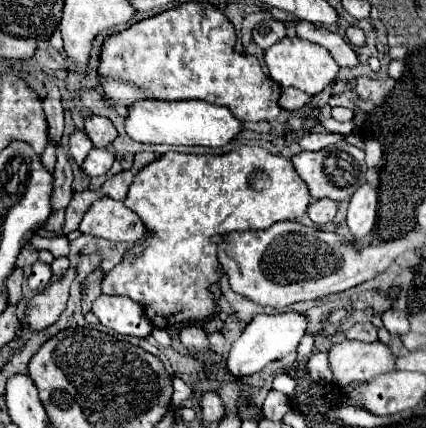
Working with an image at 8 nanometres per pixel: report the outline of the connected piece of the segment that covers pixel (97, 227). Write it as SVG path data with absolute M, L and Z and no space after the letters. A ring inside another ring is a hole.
M107 195L87 209L79 231L115 243L135 243L145 235L141 219L127 209L123 201L115 201Z

